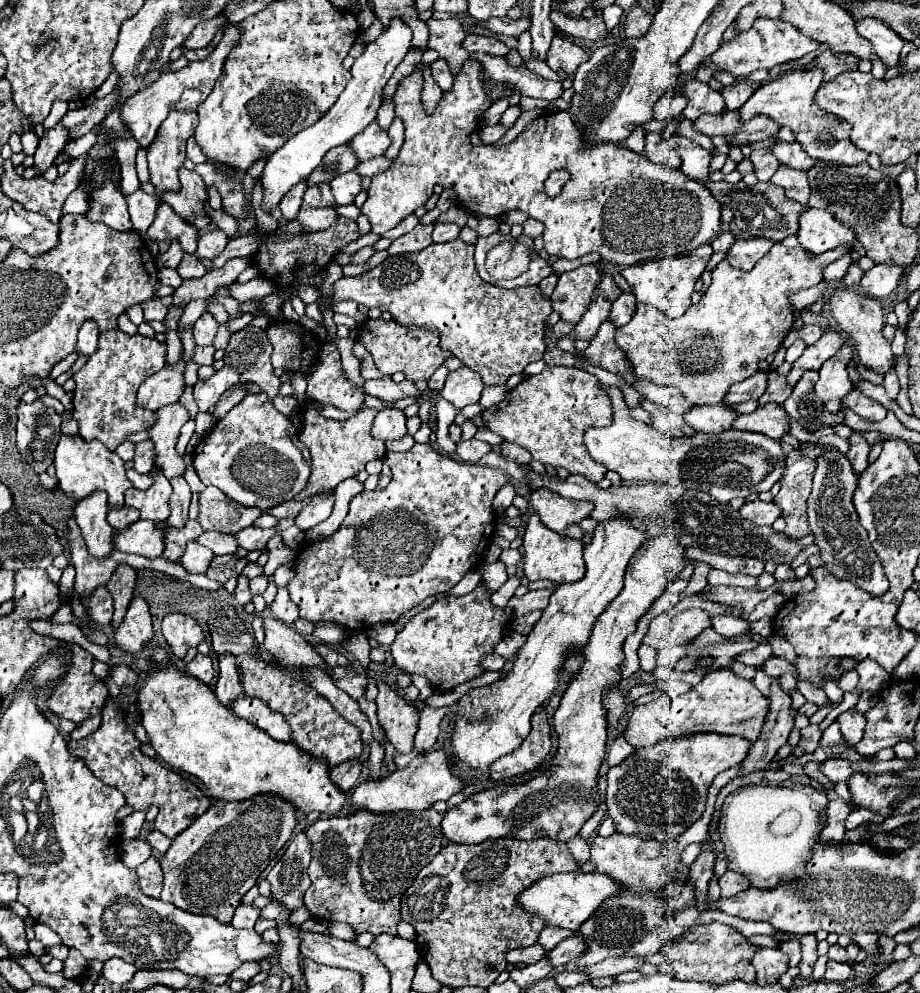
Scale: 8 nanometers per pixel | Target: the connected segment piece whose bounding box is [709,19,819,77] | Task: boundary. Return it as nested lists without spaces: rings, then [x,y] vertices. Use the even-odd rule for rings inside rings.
[[[757,19],[749,31],[737,33],[731,41],[723,41],[721,47],[715,53],[711,53],[709,59],[713,65],[717,65],[719,71],[727,71],[733,77],[747,77],[755,69],[771,69],[779,63],[801,59],[807,53],[815,51],[817,47],[819,43],[803,37],[801,31],[791,27],[791,23],[773,21],[773,19]]]

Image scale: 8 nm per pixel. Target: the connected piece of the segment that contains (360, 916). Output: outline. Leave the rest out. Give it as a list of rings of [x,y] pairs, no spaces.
[[[435,809],[427,811],[397,811],[397,813],[371,813],[371,811],[355,811],[345,817],[329,817],[317,819],[307,829],[307,839],[311,841],[311,865],[309,877],[311,887],[305,893],[305,905],[313,917],[321,917],[325,921],[343,921],[349,923],[357,933],[391,933],[397,935],[399,901],[407,887],[411,887],[415,875],[439,853],[443,843],[441,833],[443,815]]]

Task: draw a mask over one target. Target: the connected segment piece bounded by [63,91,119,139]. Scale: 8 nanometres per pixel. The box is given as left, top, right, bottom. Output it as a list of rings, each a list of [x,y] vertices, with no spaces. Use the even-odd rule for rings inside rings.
[[[113,91],[103,99],[95,99],[87,107],[81,107],[77,111],[69,111],[63,117],[63,123],[67,123],[71,139],[79,139],[85,133],[89,133],[97,123],[101,123],[107,117],[107,113],[115,107],[117,101],[119,101],[119,91]]]

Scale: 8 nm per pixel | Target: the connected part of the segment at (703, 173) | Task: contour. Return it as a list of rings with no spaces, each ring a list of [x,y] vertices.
[[[689,145],[679,149],[679,155],[683,159],[681,171],[691,177],[691,179],[705,179],[709,175],[709,163],[711,163],[711,153],[699,145]]]

